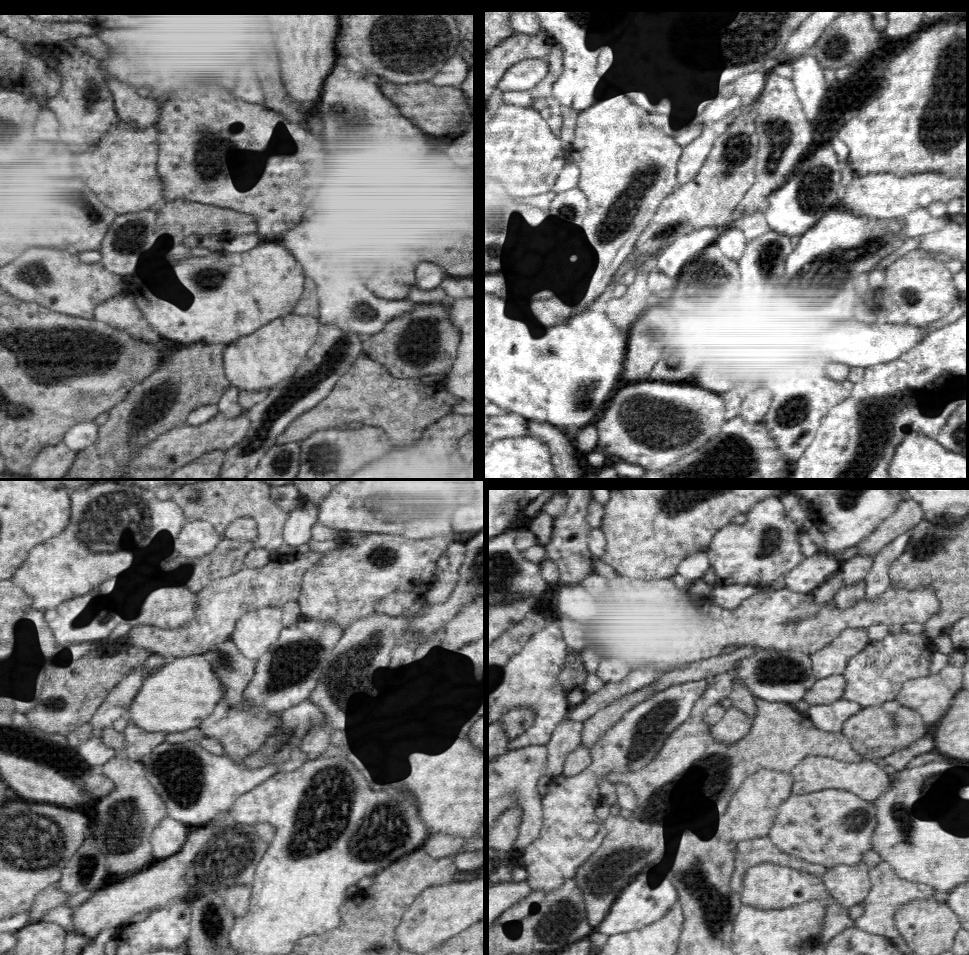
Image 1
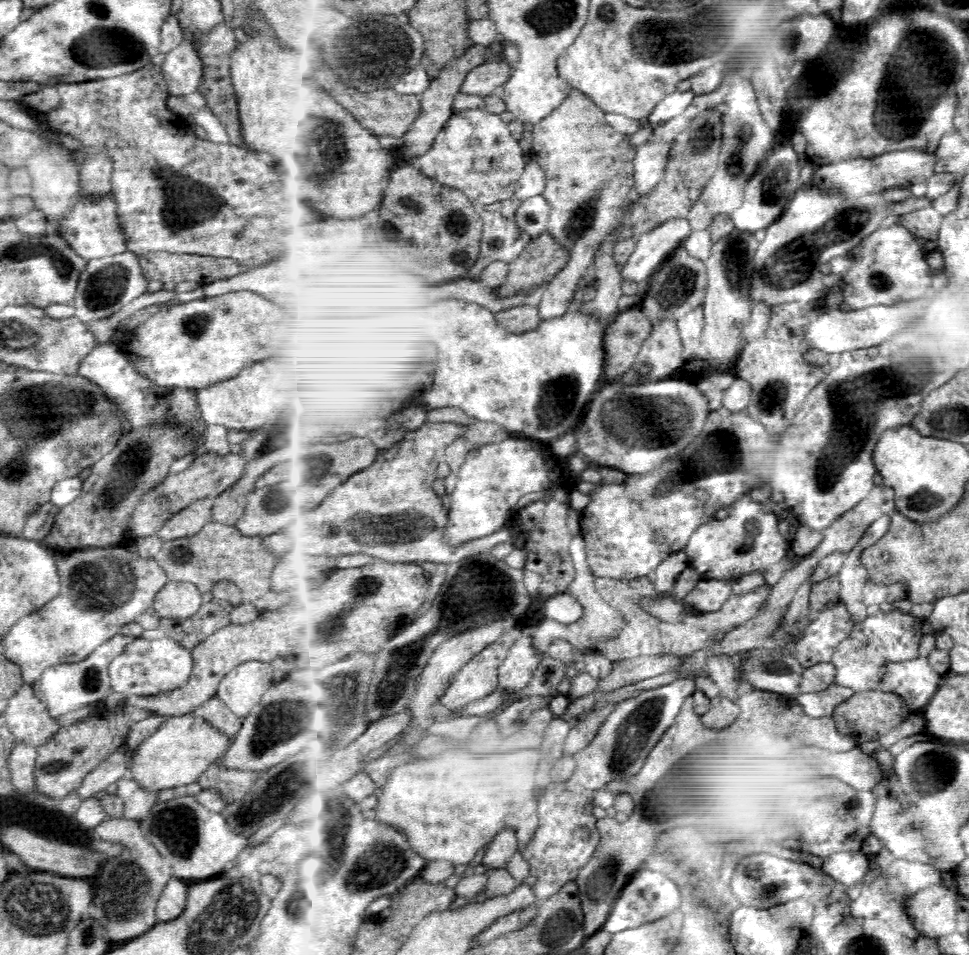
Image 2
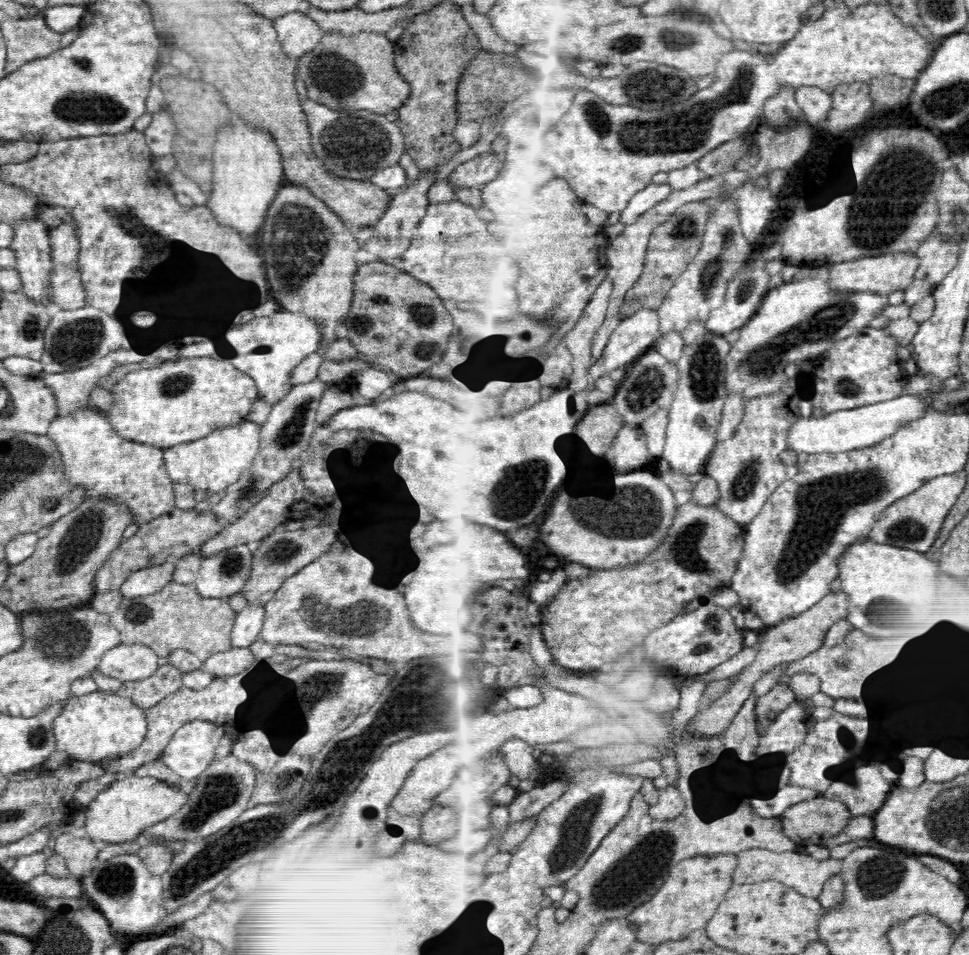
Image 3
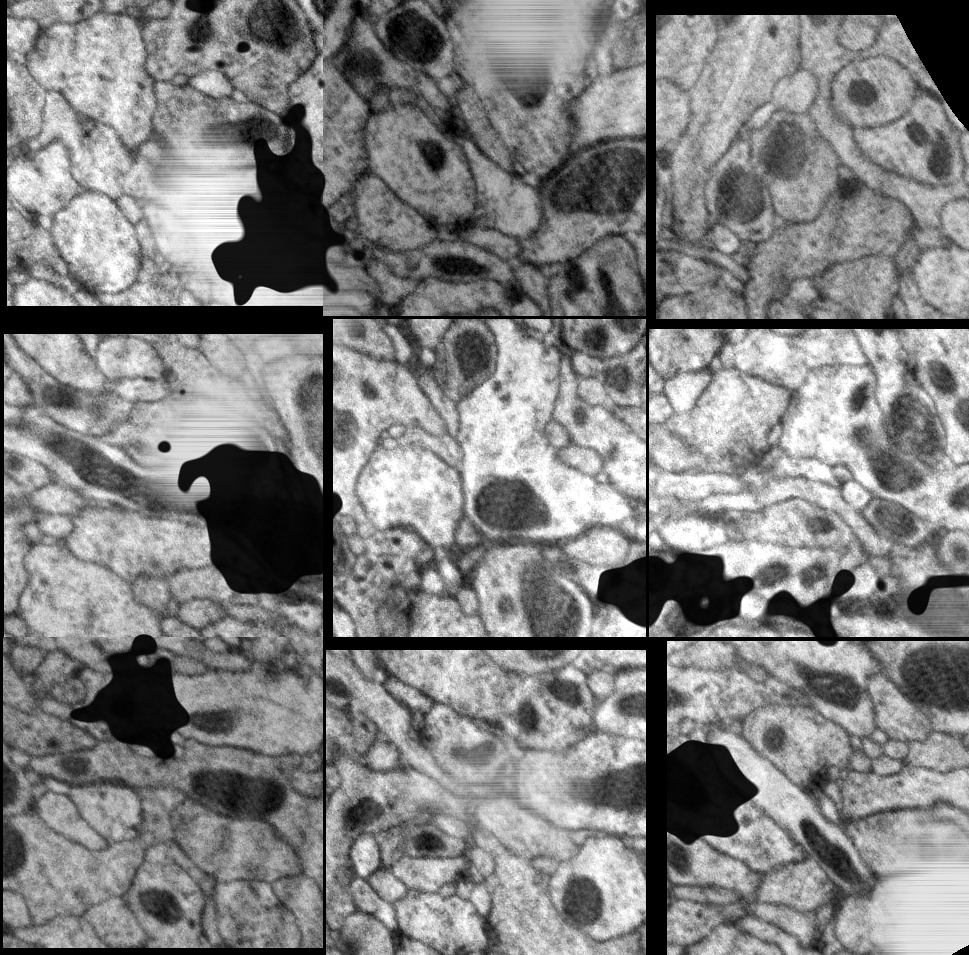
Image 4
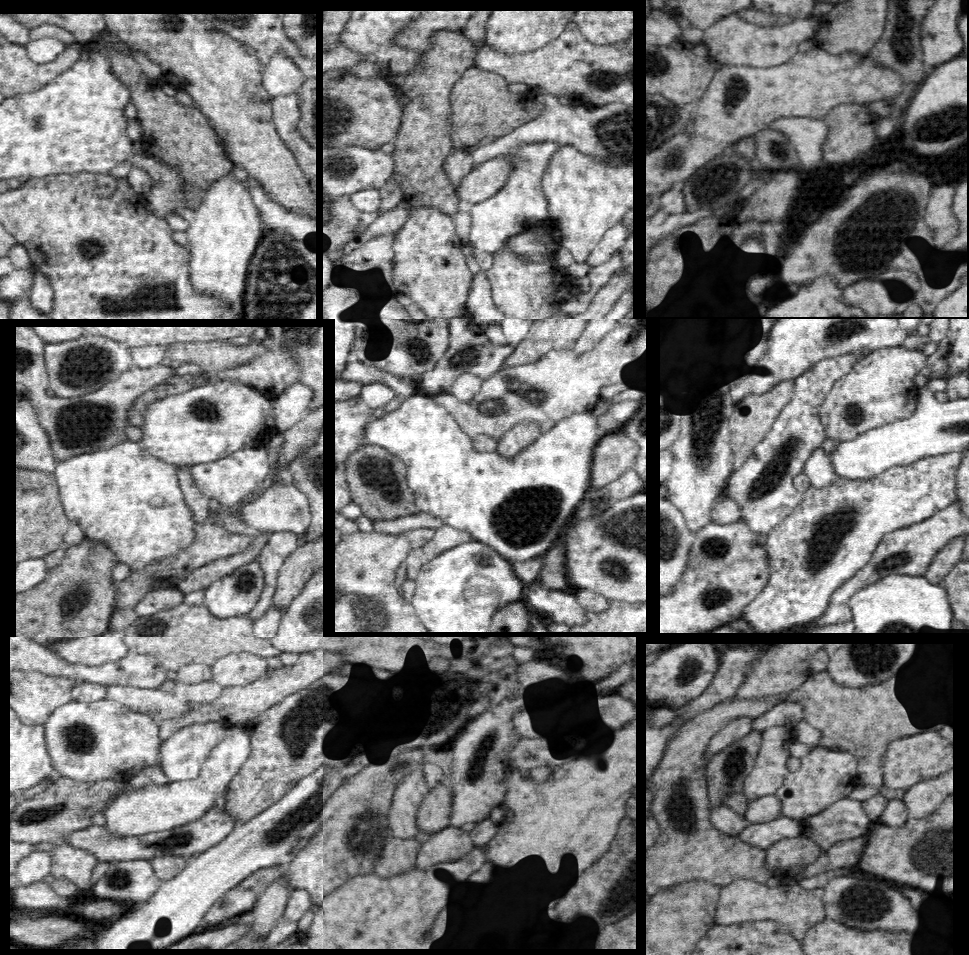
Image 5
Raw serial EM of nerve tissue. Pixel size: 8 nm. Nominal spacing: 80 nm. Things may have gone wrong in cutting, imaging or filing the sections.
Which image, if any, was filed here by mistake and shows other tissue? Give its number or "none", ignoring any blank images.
none

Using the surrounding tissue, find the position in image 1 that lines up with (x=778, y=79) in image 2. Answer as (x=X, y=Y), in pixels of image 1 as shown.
(x=822, y=90)

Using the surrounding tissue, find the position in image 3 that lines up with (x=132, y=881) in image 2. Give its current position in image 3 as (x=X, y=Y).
(x=70, y=937)

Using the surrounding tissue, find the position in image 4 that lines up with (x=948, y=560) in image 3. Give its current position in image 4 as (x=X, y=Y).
(x=678, y=911)

